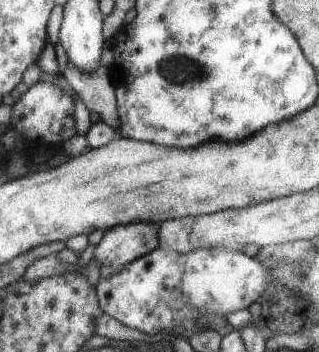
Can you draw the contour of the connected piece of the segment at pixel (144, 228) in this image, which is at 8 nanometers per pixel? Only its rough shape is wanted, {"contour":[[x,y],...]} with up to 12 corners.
{"contour":[[137,222],[107,230],[98,269],[125,267],[152,252],[158,225]]}

